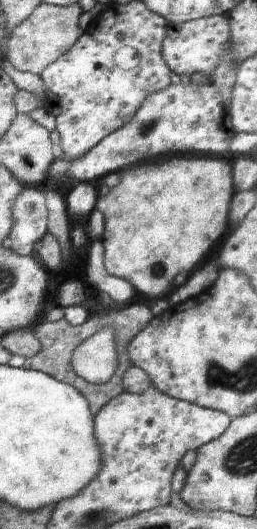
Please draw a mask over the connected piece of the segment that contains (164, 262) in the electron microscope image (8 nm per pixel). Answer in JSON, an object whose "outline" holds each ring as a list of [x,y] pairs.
{"outline":[[[171,157],[165,161],[151,161],[135,165],[135,167],[124,169],[119,174],[121,176],[120,183],[109,190],[106,197],[99,198],[96,203],[96,209],[99,209],[104,215],[104,231],[101,236],[101,243],[104,245],[104,268],[107,273],[112,276],[127,280],[141,295],[145,295],[149,299],[168,299],[168,295],[173,291],[173,279],[177,273],[185,271],[185,273],[193,273],[199,269],[205,262],[205,255],[215,245],[221,235],[225,233],[225,229],[229,224],[228,213],[232,202],[233,183],[232,183],[232,164],[226,160],[213,157]]]}

